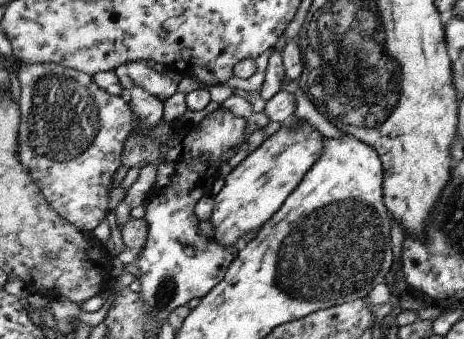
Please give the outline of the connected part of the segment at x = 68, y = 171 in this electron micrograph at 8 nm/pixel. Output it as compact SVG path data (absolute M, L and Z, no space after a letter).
M21 63L17 80L20 88L18 161L44 195L48 207L81 232L92 232L107 214L110 181L120 165L122 145L130 137L130 107L124 97L114 97L100 89L91 76L53 63Z

